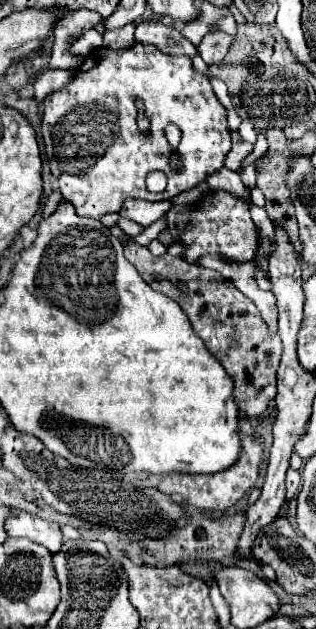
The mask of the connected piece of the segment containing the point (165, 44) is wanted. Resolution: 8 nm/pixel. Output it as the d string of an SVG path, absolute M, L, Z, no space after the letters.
M142 21L136 25L136 41L150 43L158 47L166 55L188 55L194 57L198 51L196 47L174 27L164 25L162 21Z

